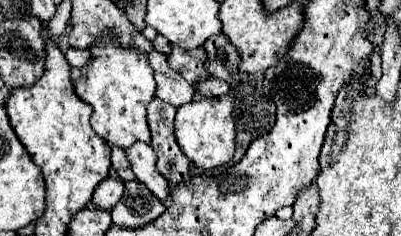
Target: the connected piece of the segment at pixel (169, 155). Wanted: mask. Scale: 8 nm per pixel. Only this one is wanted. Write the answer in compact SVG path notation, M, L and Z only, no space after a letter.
M158 97L148 103L148 125L152 133L150 145L158 155L158 171L170 185L178 185L190 177L190 161L184 157L174 137L174 115L176 107Z

